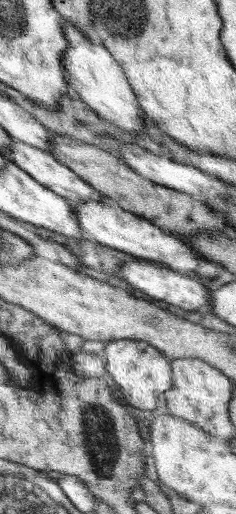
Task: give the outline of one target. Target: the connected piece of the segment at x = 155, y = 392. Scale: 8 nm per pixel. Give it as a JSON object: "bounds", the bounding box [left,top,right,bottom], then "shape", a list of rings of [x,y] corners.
{"bounds":[104,339,173,411],"shape":[[[115,339],[104,348],[106,372],[119,385],[129,405],[146,411],[154,411],[158,395],[168,391],[173,384],[171,360],[153,345],[136,339]]]}

